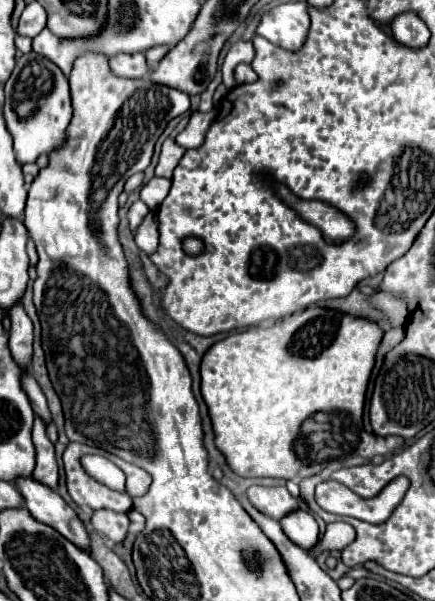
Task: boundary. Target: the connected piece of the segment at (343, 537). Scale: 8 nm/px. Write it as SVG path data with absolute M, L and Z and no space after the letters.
M335 522L335 524L327 524L327 532L323 534L321 542L311 550L311 556L319 556L319 552L327 552L327 550L343 550L345 546L349 546L355 538L355 530L353 526L349 526L347 522Z

